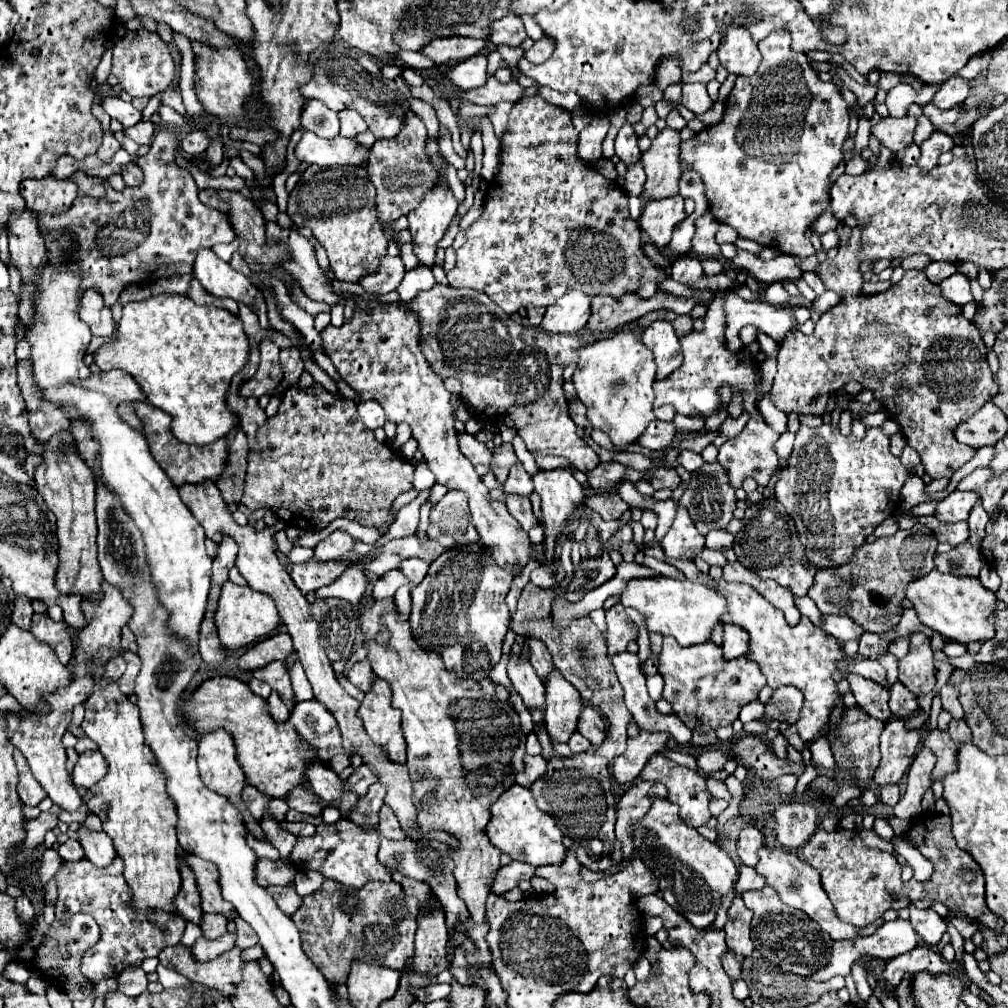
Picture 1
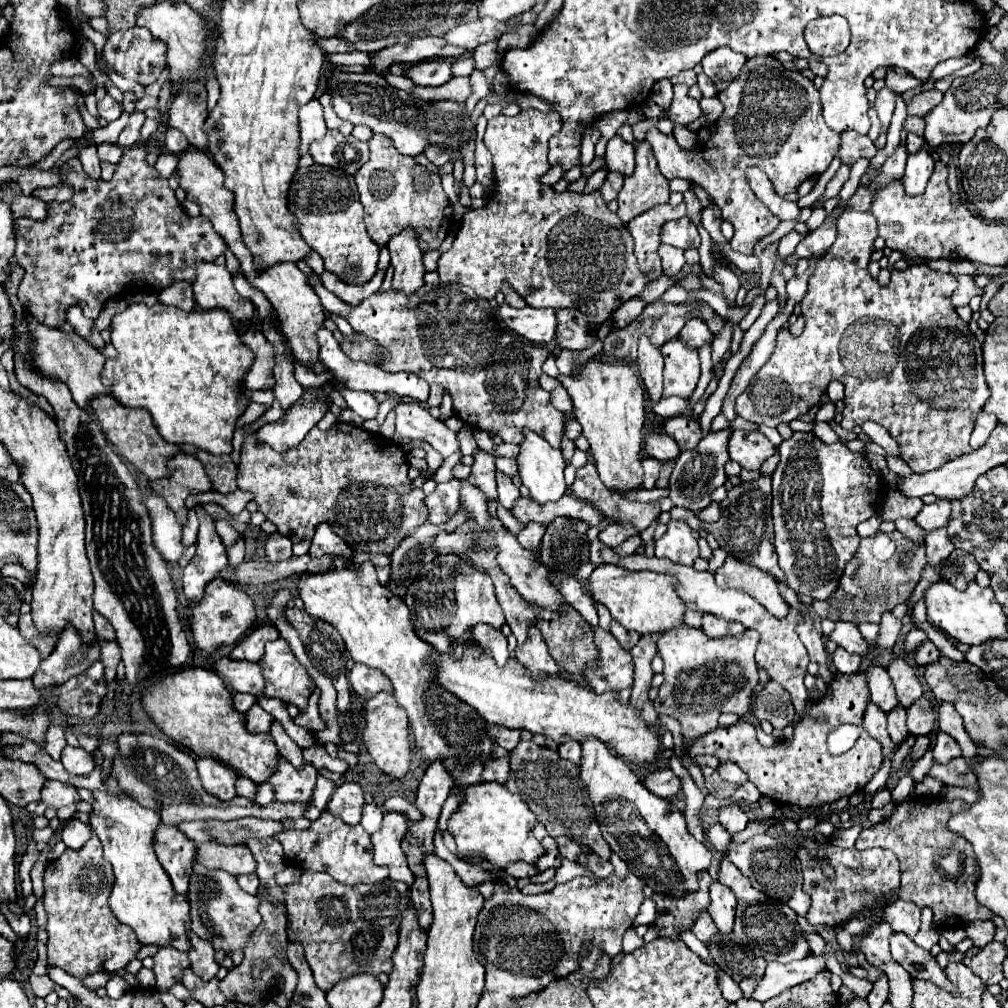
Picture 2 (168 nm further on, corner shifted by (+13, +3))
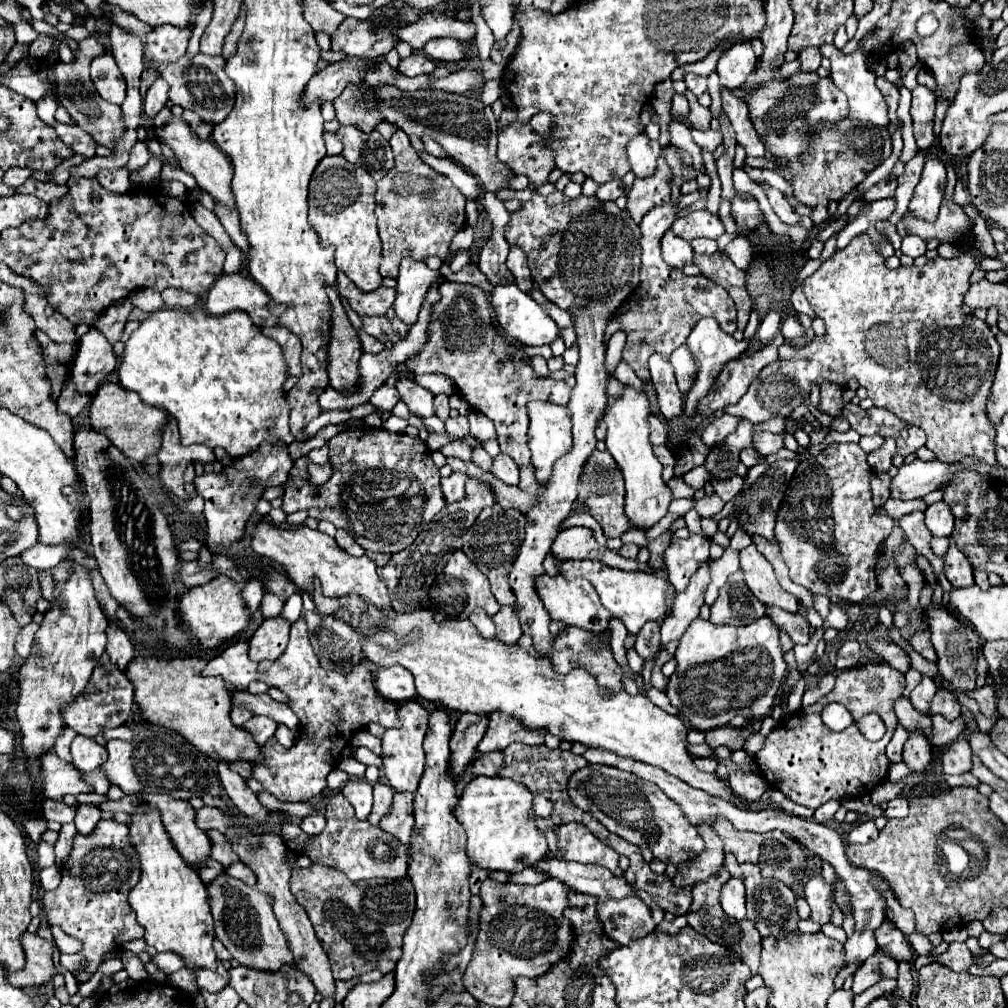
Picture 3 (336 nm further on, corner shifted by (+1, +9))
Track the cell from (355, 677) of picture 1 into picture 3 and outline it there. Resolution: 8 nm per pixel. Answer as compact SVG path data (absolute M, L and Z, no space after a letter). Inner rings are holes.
M403 666L377 668L375 672L375 688L379 694L393 702L405 702L415 698L415 682L409 670Z

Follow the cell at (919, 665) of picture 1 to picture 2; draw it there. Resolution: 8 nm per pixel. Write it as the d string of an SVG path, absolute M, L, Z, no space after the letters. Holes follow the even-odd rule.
M897 656L897 658L889 664L887 672L889 672L889 676L891 676L893 684L895 684L897 698L899 698L899 702L901 702L905 708L909 708L915 700L921 698L923 686L921 686L921 682L917 680L915 670L905 662L905 658Z

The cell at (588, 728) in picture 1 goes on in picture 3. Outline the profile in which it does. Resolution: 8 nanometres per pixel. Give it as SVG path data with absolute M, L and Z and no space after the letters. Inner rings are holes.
M587 764L569 778L567 788L571 800L581 810L591 812L609 832L621 836L631 844L637 844L641 850L649 848L653 852L653 858L665 864L679 868L681 864L695 860L705 850L705 842L701 840L699 830L687 820L687 816L683 816L679 804L665 796L665 792L655 784L645 782L631 772L601 764Z

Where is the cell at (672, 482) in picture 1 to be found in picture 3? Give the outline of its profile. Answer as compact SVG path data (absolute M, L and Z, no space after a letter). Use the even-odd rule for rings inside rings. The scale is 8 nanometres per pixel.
M655 446L655 456L659 458L659 462L663 464L663 480L671 480L673 478L673 464L675 464L675 458L673 458L673 452L667 448L667 446Z

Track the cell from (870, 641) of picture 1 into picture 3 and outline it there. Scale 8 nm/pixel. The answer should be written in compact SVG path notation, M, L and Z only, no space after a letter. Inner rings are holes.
M847 640L843 642L843 646L837 652L837 668L839 670L847 670L847 668L855 668L861 660L861 644L857 640Z

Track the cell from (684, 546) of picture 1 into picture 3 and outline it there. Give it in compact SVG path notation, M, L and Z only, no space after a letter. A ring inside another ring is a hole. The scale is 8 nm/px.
M691 534L689 538L673 538L669 548L663 554L665 568L669 572L669 582L677 592L687 588L687 580L695 574L703 564L709 562L709 546L711 540L701 534Z

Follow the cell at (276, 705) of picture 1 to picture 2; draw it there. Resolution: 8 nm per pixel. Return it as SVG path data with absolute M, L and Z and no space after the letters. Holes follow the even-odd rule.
M253 704L251 710L245 714L245 728L251 734L267 734L271 728L273 716L267 714L259 704Z

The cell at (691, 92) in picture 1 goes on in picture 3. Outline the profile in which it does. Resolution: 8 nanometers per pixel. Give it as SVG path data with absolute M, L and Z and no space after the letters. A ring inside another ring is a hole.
M691 90L685 92L685 98L689 100L689 106L691 106L689 124L691 124L693 128L697 128L697 130L707 130L707 128L709 128L709 122L711 122L711 110L705 108L705 106L701 106L701 104L697 102L697 96L695 96Z

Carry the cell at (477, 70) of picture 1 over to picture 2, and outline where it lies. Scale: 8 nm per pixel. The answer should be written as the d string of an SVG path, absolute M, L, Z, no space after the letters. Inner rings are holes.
M431 60L431 62L421 62L415 66L405 68L403 76L413 80L419 86L441 86L447 80L451 80L451 64L445 60Z

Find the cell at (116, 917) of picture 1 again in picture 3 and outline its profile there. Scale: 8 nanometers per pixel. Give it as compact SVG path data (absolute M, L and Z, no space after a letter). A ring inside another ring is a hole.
M99 820L89 836L77 834L71 856L61 866L61 884L43 898L49 924L57 924L63 932L83 944L79 954L87 964L73 972L77 982L87 982L107 954L121 952L127 942L143 938L143 926L139 926L135 912L127 902L129 890L139 880L139 858L127 842L127 834L123 838L121 832L127 832L125 824Z

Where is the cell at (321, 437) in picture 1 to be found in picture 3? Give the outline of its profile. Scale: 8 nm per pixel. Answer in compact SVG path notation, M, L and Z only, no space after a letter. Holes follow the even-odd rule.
M355 426L339 432L329 442L329 464L333 466L333 474L325 484L315 486L309 482L307 466L311 460L307 456L301 456L295 460L289 480L283 484L285 492L281 496L283 500L283 512L293 514L297 510L307 510L309 516L315 520L329 520L335 524L335 528L347 530L365 550L369 552L389 552L395 554L401 548L407 548L419 532L425 528L429 520L445 506L441 486L439 486L439 468L431 460L431 452L427 444L421 438L411 438L405 432L395 434L385 428L373 430L369 426Z

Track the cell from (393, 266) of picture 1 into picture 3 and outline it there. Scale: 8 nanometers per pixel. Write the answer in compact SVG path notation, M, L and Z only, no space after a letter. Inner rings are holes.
M337 272L337 286L339 294L345 296L351 304L351 308L357 314L367 314L367 316L381 316L389 310L389 306L395 300L395 288L385 288L379 286L375 292L359 292L343 272Z

